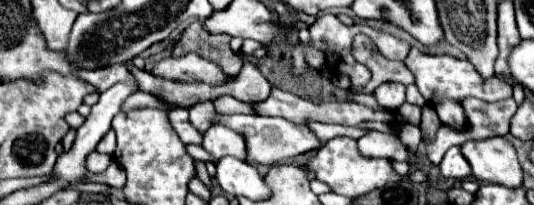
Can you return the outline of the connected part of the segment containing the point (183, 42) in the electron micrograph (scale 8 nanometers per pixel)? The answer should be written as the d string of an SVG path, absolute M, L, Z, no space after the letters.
M195 21L181 33L181 39L173 47L173 57L195 53L203 59L211 59L213 63L217 63L227 75L237 75L243 61L237 53L231 51L229 41L229 35L211 35L203 31L201 21Z

